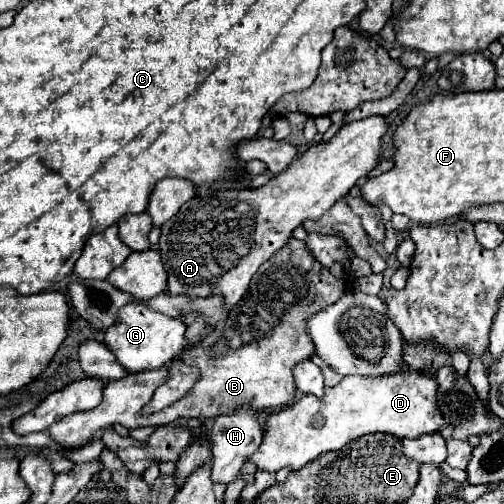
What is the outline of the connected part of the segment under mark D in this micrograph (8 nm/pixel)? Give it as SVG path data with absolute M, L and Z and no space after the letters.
M402 371L390 377L344 377L336 387L326 387L322 399L304 395L294 405L268 415L264 439L250 457L258 471L274 473L282 467L302 469L322 453L338 451L346 443L368 433L390 433L398 439L414 439L446 427L436 409L436 379L416 371Z

